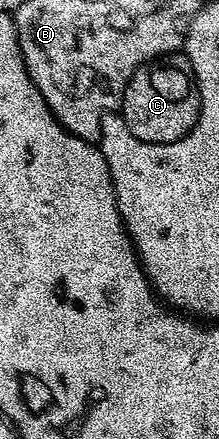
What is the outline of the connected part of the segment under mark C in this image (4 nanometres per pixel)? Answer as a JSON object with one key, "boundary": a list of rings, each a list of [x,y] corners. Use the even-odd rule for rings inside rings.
{"boundary":[[[176,53],[140,66],[126,86],[119,113],[131,135],[149,144],[169,144],[187,135],[199,119],[199,92],[191,73],[190,60],[184,54]]]}

